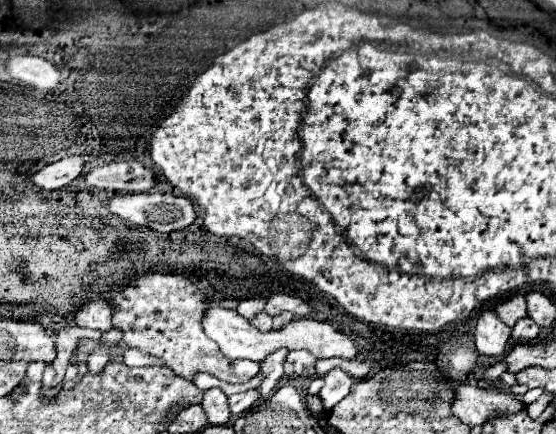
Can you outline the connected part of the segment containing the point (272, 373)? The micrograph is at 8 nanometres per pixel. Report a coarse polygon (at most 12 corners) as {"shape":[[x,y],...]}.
{"shape":[[279,349],[261,363],[265,375],[261,397],[275,389],[283,377],[287,350]]}

